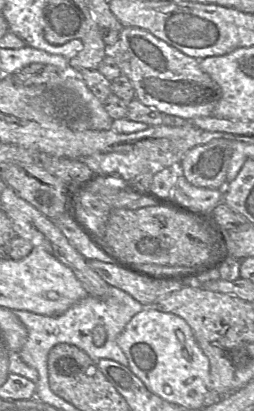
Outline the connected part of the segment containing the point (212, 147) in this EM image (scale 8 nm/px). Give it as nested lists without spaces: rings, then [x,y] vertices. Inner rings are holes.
[[[217,138],[190,149],[181,164],[187,181],[200,188],[219,189],[226,182],[232,140]]]

